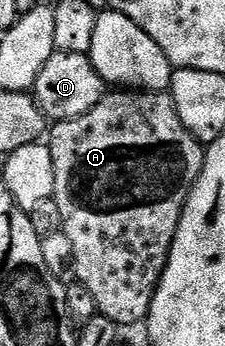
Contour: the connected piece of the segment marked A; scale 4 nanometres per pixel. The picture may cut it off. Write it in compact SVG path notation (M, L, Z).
M136 90L110 91L87 114L74 120L56 121L48 129L47 143L55 162L52 203L57 204L73 251L76 283L87 286L98 313L111 318L111 322L118 326L144 325L167 266L181 211L205 165L206 149L179 122L175 102L168 92Z

